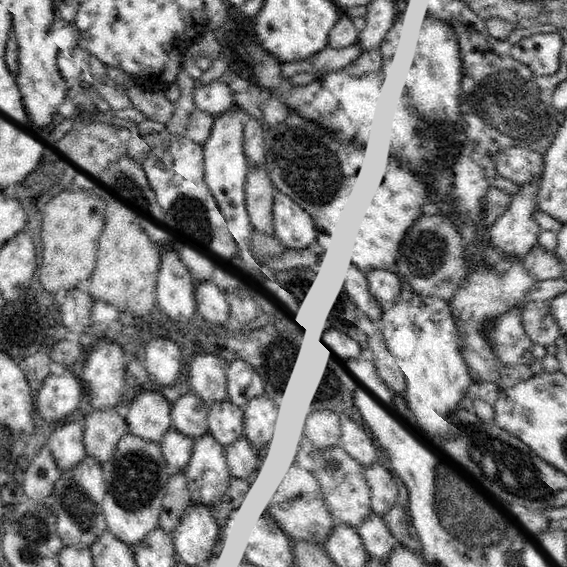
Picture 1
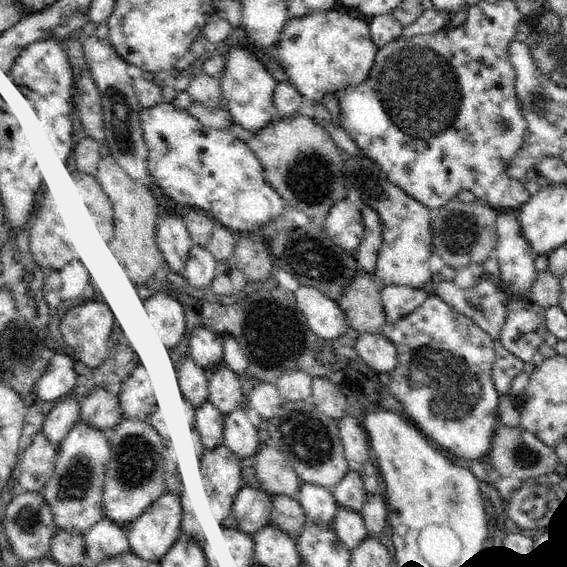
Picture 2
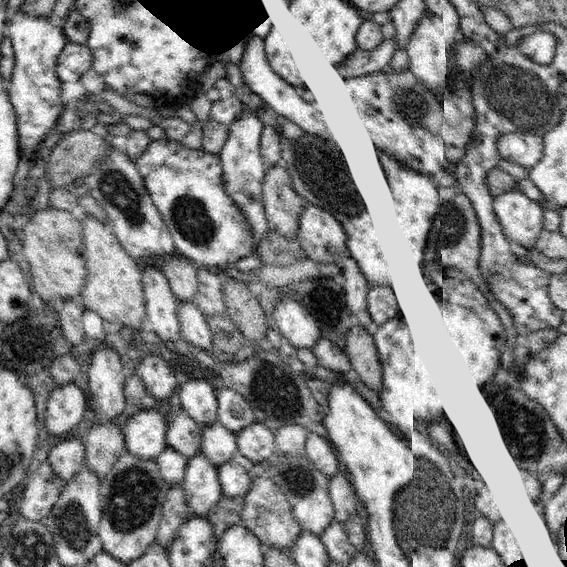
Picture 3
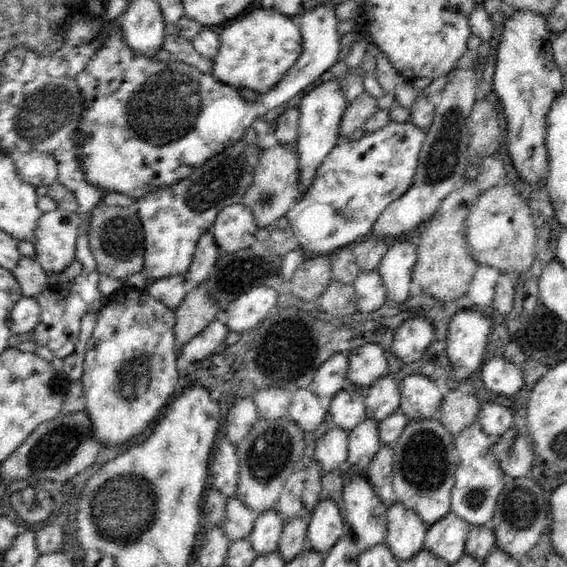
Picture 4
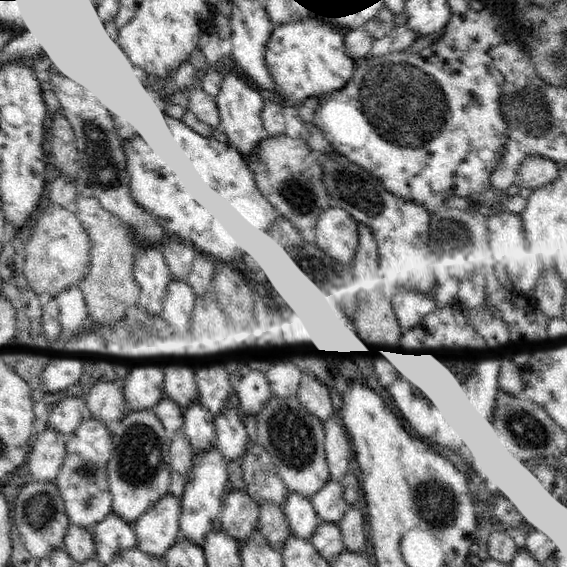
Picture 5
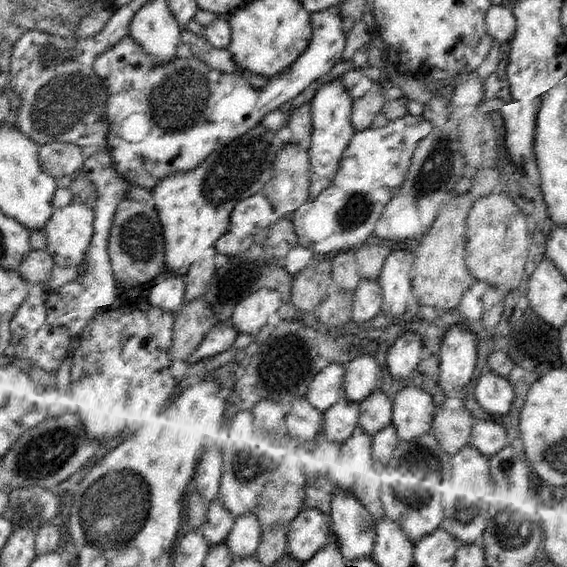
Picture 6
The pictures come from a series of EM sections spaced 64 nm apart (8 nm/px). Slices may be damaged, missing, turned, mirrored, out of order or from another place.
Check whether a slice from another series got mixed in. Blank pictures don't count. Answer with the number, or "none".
none

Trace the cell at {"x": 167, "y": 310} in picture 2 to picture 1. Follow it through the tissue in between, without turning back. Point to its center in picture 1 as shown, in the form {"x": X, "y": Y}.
{"x": 162, "y": 359}

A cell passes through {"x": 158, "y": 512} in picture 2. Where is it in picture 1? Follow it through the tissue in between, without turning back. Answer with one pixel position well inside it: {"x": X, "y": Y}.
{"x": 154, "y": 557}

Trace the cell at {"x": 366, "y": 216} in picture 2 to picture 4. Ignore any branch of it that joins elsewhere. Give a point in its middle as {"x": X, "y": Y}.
{"x": 205, "y": 255}

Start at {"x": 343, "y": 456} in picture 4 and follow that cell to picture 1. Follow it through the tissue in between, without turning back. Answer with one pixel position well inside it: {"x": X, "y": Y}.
{"x": 243, "y": 461}

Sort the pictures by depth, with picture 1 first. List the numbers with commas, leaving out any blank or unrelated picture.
1, 3, 6, 4, 5, 2

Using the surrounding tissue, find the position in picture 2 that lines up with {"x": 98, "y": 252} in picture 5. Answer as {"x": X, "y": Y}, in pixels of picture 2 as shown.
{"x": 120, "y": 224}

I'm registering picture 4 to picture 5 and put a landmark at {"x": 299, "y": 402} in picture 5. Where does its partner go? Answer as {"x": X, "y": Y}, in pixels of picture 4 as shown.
{"x": 258, "y": 417}

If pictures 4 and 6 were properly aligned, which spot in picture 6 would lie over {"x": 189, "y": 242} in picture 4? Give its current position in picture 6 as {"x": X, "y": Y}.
{"x": 206, "y": 240}

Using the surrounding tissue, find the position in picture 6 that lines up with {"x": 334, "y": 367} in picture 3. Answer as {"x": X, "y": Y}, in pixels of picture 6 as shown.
{"x": 218, "y": 346}

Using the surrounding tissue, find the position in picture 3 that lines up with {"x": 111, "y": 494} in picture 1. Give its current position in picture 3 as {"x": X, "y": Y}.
{"x": 106, "y": 519}

